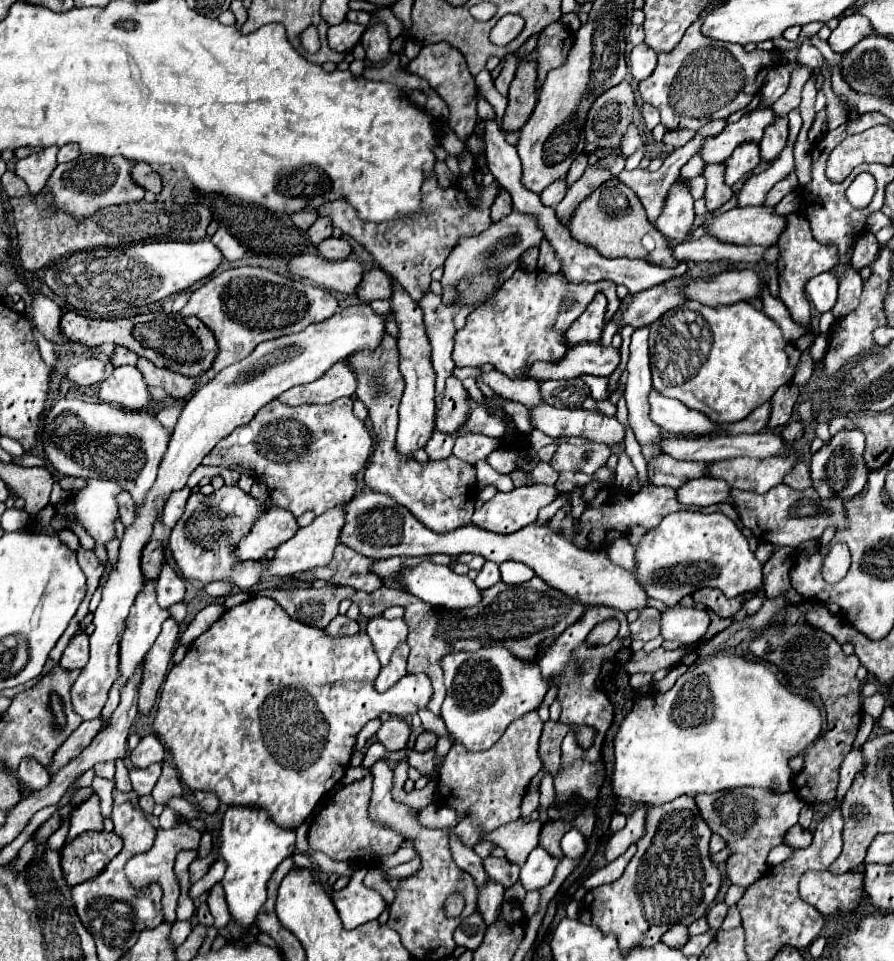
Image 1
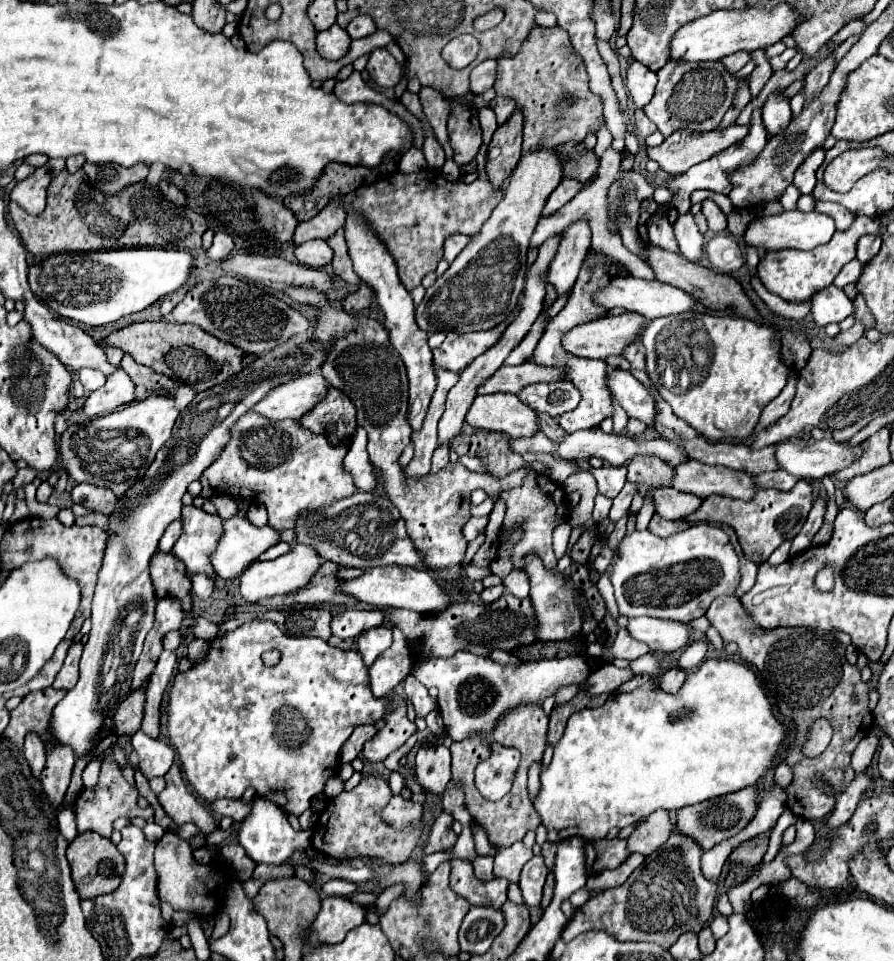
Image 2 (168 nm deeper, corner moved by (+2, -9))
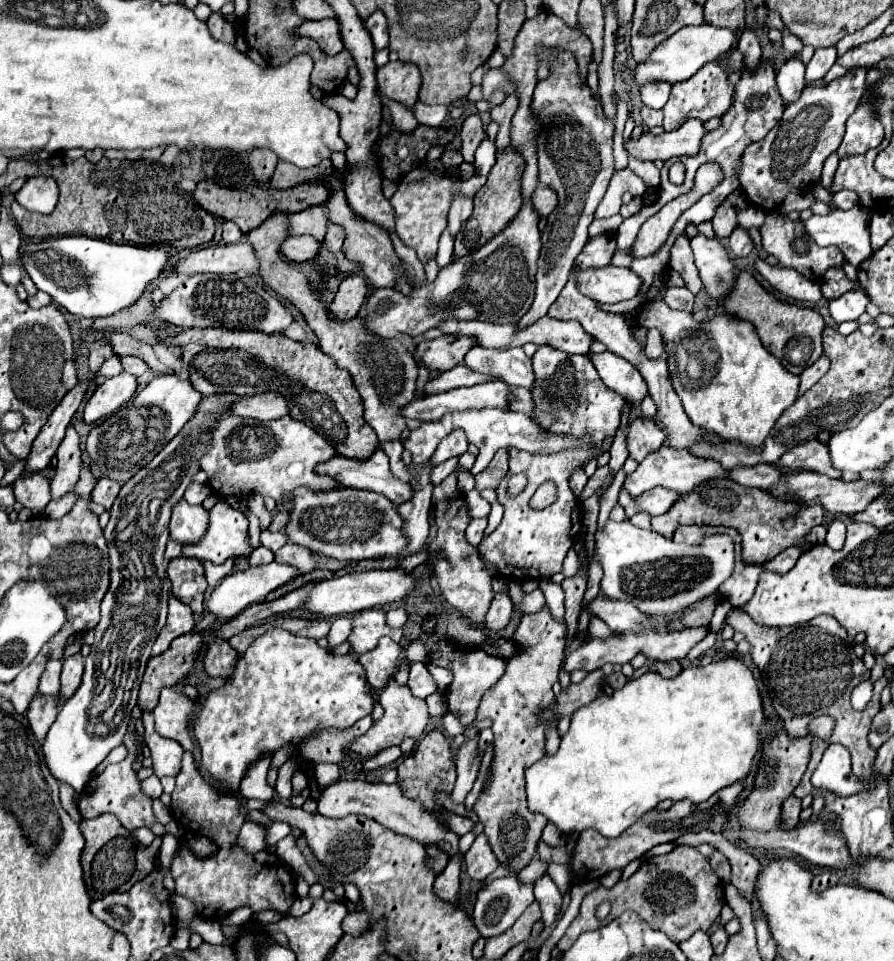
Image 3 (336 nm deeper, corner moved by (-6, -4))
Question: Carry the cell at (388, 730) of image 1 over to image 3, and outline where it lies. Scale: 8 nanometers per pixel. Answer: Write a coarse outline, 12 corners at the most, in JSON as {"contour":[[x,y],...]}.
{"contour":[[395,679],[381,691],[385,715],[349,749],[373,757],[419,739],[429,721],[423,699]]}

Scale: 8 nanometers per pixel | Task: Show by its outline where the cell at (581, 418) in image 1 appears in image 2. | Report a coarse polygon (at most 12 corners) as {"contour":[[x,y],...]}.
{"contour":[[507,392],[475,396],[473,428],[533,436],[535,412]]}

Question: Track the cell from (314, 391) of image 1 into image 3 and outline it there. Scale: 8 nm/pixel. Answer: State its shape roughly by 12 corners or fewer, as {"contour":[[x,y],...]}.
{"contour":[[277,391],[241,397],[231,415],[259,421],[289,415],[289,401]]}

